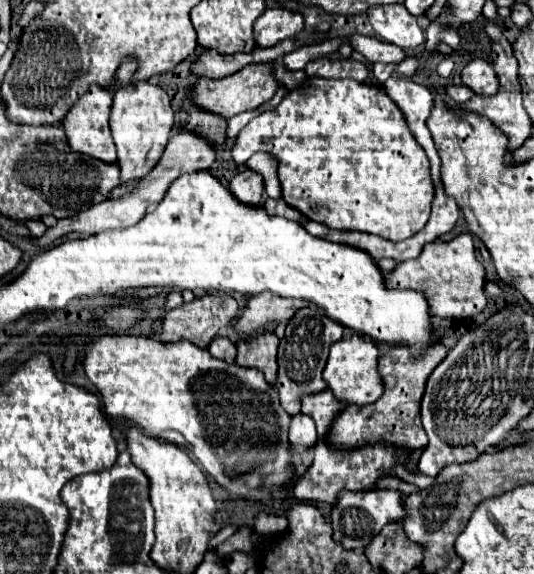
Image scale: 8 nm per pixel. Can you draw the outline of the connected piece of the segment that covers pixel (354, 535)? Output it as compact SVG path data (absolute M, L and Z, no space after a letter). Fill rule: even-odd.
M373 489L373 491L341 491L339 501L331 511L331 525L333 525L333 539L343 543L345 549L357 549L369 545L381 529L391 521L403 521L407 517L403 493L395 489Z

